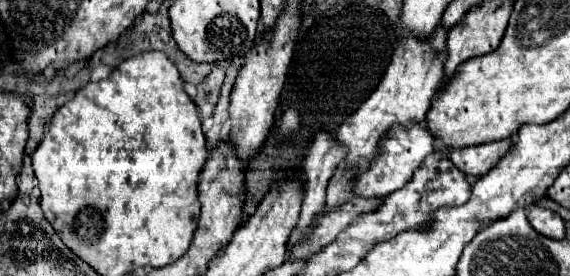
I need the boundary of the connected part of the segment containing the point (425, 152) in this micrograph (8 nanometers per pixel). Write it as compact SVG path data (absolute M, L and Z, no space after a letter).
M411 126L409 130L393 130L393 134L389 134L389 138L381 142L381 154L377 154L377 160L365 166L365 170L361 170L361 178L357 178L355 182L355 192L365 198L389 196L391 192L403 188L411 180L413 172L421 168L423 160L433 152L435 152L435 138L427 128Z

